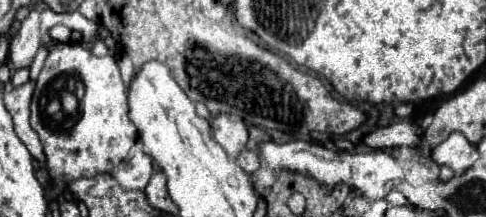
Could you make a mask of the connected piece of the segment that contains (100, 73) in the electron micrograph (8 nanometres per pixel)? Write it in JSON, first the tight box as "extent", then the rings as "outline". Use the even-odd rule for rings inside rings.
{"extent":[32,35,138,179],"outline":[[[44,35],[42,41],[48,45],[48,57],[40,77],[36,79],[36,89],[32,97],[32,129],[40,135],[46,153],[46,165],[52,169],[64,171],[70,179],[80,177],[94,177],[98,173],[110,171],[118,165],[132,145],[136,143],[138,129],[128,117],[128,99],[126,87],[120,77],[120,69],[116,65],[114,55],[96,57],[92,51],[84,49],[80,43],[58,43]],[[76,73],[84,83],[84,99],[78,107],[76,127],[52,127],[52,117],[48,115],[48,101],[50,97],[58,97],[60,91],[60,77]]]}

